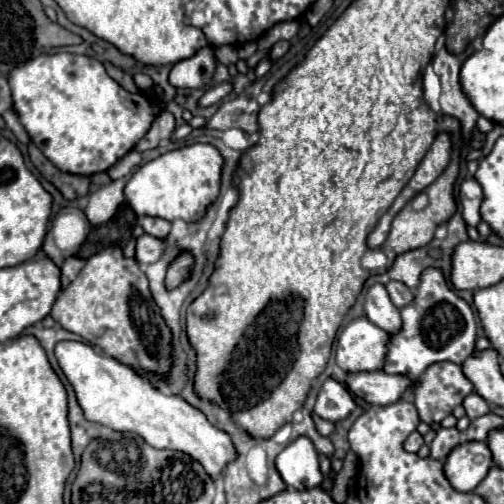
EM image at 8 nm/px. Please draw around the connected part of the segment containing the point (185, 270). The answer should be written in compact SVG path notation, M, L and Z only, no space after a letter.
M181 254L169 268L167 272L167 286L175 288L181 280L185 280L189 276L189 268L193 264L193 258L189 254Z

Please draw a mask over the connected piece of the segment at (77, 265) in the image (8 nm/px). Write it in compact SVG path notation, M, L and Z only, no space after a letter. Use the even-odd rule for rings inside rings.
M71 256L63 262L61 266L61 286L65 288L71 280L75 280L75 276L79 274L79 270L85 266L85 260L83 258L77 258L77 256Z

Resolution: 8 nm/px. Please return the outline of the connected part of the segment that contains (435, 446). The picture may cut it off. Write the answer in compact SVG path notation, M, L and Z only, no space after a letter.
M439 428L435 440L431 442L431 458L445 460L449 452L461 444L457 428Z

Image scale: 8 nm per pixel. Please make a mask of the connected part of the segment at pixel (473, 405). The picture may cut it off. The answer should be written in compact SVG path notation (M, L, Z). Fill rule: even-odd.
M471 392L471 394L463 400L463 406L465 406L465 412L467 412L469 420L479 418L479 416L483 416L483 414L489 414L489 404L487 404L477 392Z

